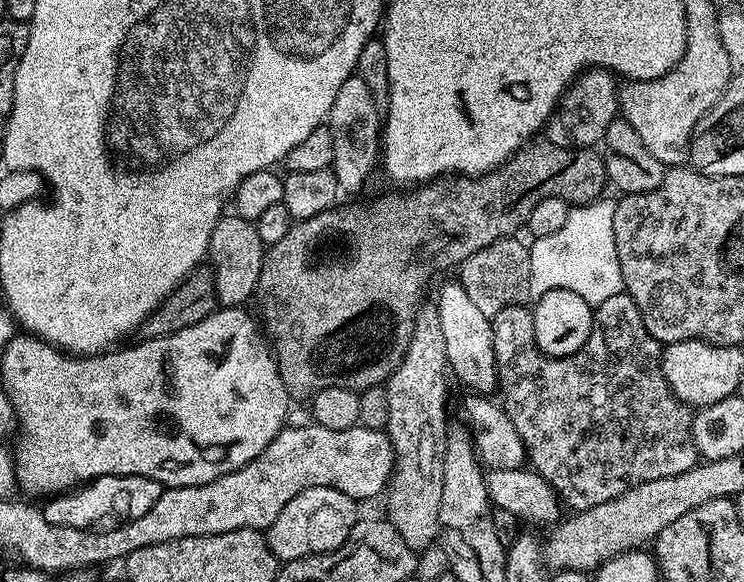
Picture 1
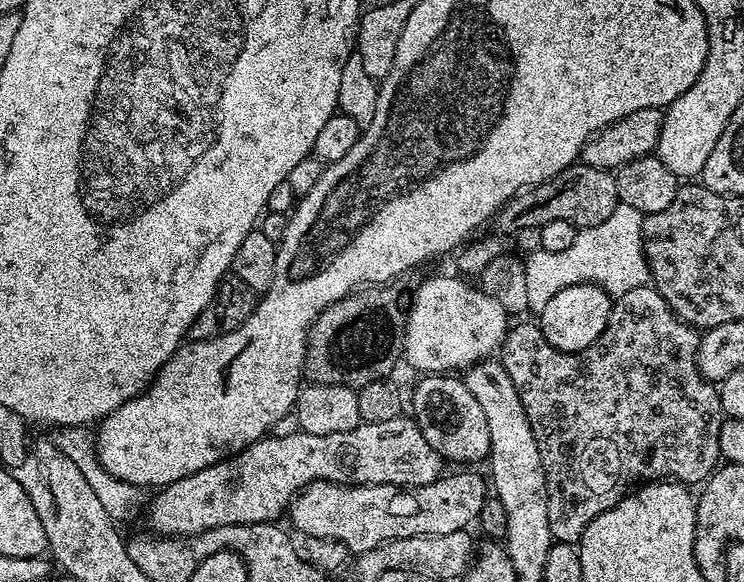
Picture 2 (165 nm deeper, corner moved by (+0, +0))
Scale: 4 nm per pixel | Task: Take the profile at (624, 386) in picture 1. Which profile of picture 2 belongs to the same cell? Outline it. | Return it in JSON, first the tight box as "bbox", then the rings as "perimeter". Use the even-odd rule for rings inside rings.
{"bbox":[498,286,726,544],"perimeter":[[[651,286],[635,288],[615,297],[606,330],[602,330],[602,334],[589,348],[583,348],[578,353],[563,352],[550,346],[539,323],[513,323],[509,327],[508,335],[505,336],[498,353],[498,359],[504,365],[506,374],[510,374],[510,382],[514,382],[514,390],[518,390],[518,398],[522,398],[526,418],[530,418],[530,430],[534,430],[534,442],[538,442],[538,454],[542,458],[542,470],[548,491],[548,517],[553,541],[561,544],[576,544],[588,523],[598,518],[598,514],[614,507],[622,497],[628,495],[633,486],[641,482],[671,478],[685,486],[693,486],[692,484],[700,486],[716,471],[722,460],[718,446],[718,434],[722,430],[726,417],[720,405],[717,385],[705,380],[696,365],[696,351],[700,345],[700,337],[701,333],[697,329],[674,315],[666,298],[662,298],[662,294],[658,294],[658,290]]]}

